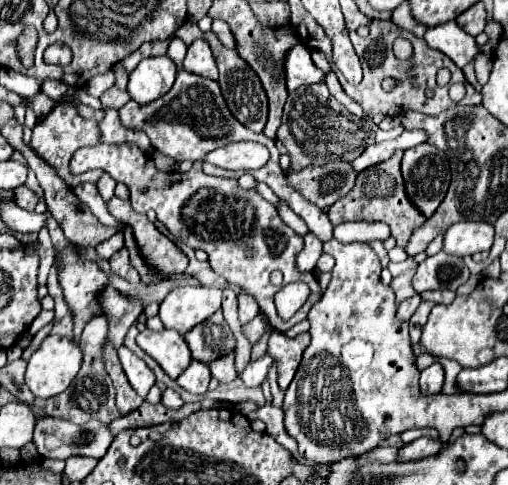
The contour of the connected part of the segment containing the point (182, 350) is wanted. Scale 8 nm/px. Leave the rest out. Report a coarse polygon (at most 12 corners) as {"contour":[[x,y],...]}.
{"contour":[[145,329],[137,345],[171,379],[191,363],[177,331]]}

